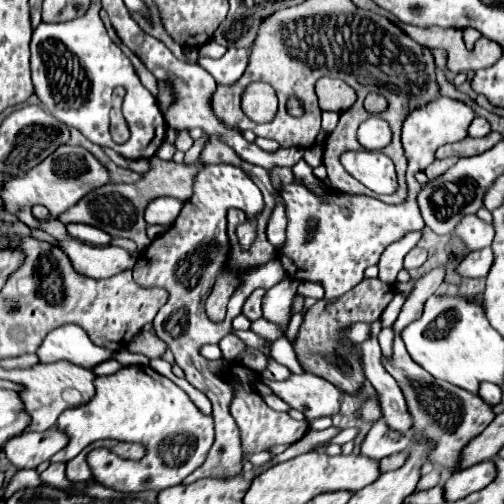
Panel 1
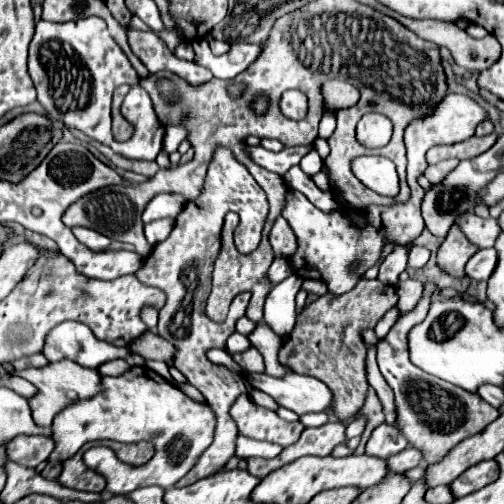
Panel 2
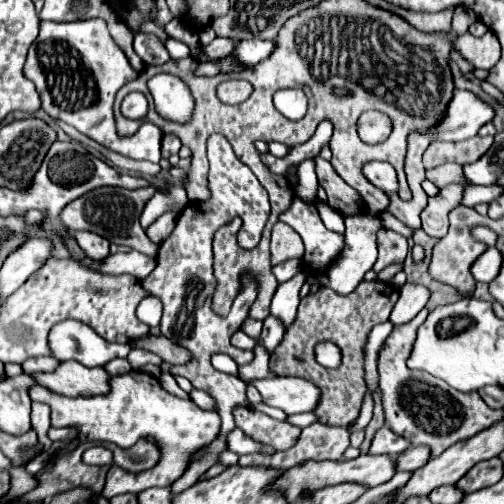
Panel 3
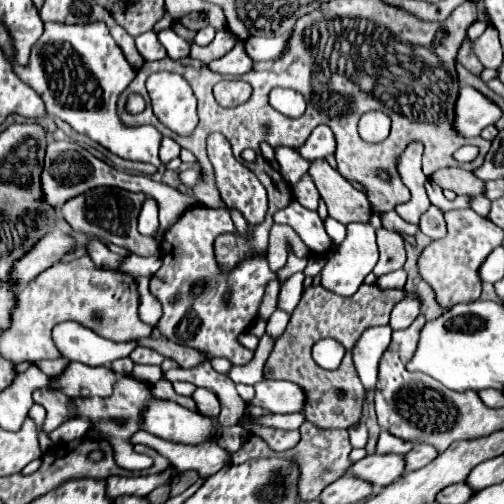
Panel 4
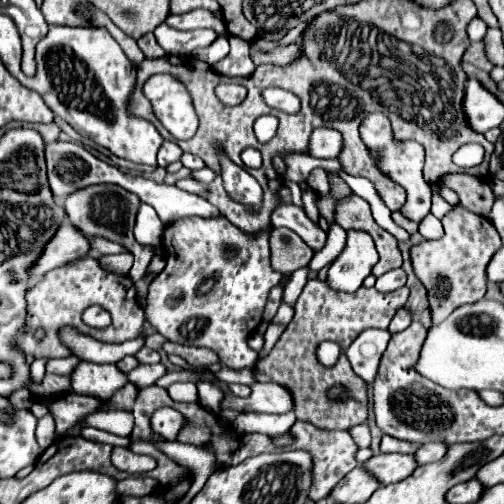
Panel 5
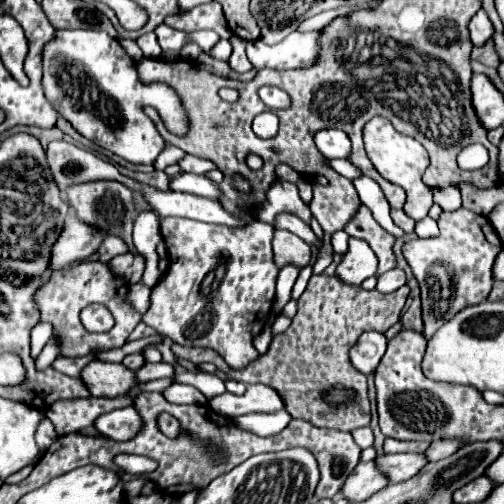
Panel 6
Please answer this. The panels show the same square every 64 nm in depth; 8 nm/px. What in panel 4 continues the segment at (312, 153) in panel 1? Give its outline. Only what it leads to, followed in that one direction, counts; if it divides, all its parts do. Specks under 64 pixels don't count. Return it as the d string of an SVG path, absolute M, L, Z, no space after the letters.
M306 174L294 188L296 188L294 198L296 198L300 204L304 204L304 206L310 208L310 210L318 210L320 194L316 192L316 186L312 186L312 178L310 178L310 174Z

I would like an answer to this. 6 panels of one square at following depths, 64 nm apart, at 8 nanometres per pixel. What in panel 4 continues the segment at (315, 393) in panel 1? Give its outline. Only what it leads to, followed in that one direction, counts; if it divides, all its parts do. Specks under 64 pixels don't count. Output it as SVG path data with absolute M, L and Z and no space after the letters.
M262 380L254 384L254 398L248 400L248 406L260 406L268 412L276 414L288 414L288 412L300 412L304 404L304 392L292 382L284 380Z

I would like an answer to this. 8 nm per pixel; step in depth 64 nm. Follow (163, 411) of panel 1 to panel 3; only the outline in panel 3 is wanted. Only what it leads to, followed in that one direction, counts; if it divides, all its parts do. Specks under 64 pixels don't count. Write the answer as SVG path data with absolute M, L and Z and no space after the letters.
M132 370L124 376L114 376L110 382L110 394L104 396L92 396L92 398L68 398L62 394L56 394L44 386L36 386L30 392L30 398L36 402L44 402L50 406L50 426L52 428L64 428L64 426L76 426L78 438L72 442L54 442L52 452L64 452L72 450L76 444L86 441L108 441L115 443L122 450L130 450L138 438L154 438L160 444L160 464L156 468L130 474L124 470L108 472L106 484L102 490L104 498L114 498L118 494L138 494L142 490L154 488L154 486L170 486L174 480L182 476L182 472L188 466L188 458L198 452L200 448L208 446L220 432L220 416L216 412L200 410L192 400L180 400L160 388L160 382L148 374L142 374L138 370Z

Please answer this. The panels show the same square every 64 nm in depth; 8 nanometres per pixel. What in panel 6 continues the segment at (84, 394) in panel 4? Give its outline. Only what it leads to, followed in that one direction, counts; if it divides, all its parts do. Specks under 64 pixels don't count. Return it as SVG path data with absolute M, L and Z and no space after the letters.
M94 360L84 368L82 380L88 380L88 388L92 388L92 396L122 396L126 394L132 386L138 384L136 372L126 368L124 364L114 364L114 362L100 362Z

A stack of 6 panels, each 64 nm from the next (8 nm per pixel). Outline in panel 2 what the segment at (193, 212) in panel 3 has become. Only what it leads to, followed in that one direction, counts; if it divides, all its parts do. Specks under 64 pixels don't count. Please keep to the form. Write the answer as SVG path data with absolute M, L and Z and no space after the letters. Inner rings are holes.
M216 146L202 194L184 206L184 210L176 218L174 230L170 232L168 240L164 240L162 244L158 244L152 250L152 254L144 260L144 268L136 274L142 284L160 288L166 294L166 304L160 310L158 334L164 336L166 340L172 340L172 344L176 344L176 350L180 352L180 356L176 356L174 366L186 376L186 380L194 388L198 388L202 392L208 406L216 414L214 442L198 458L192 472L188 472L182 480L176 482L178 488L190 486L196 480L218 472L234 456L238 428L228 412L230 412L230 406L234 404L234 400L246 392L246 378L236 376L234 372L212 364L206 358L206 352L210 348L226 350L226 340L236 330L234 328L236 320L244 316L251 292L242 292L234 298L230 314L228 314L224 324L214 324L206 316L206 300L210 296L212 266L216 260L216 252L220 248L220 228L224 224L224 216L228 212L240 212L240 210L256 212L256 210L266 210L266 208L268 208L266 192L256 184L256 180L248 172L248 168L242 166L234 158L230 148ZM250 348L248 352L234 354L232 358L234 358L234 362L238 362L244 368L244 372L264 372L264 360L262 360L260 352L254 348Z

